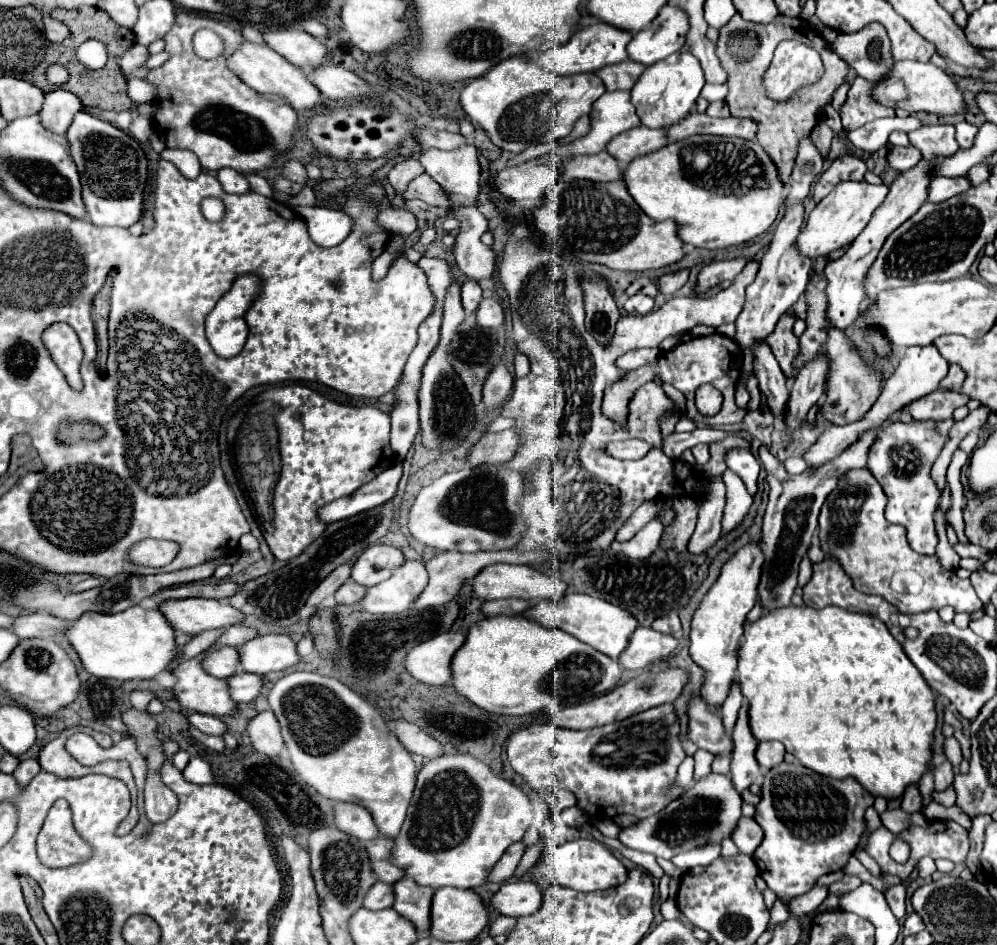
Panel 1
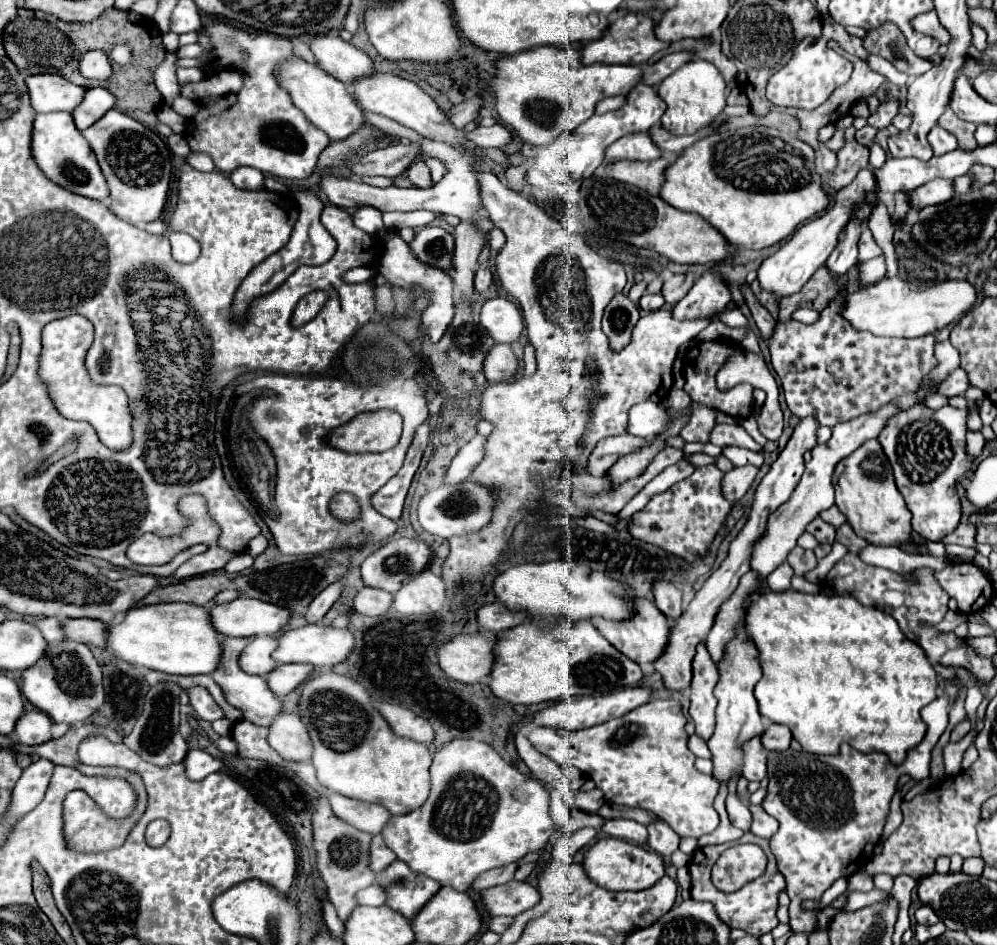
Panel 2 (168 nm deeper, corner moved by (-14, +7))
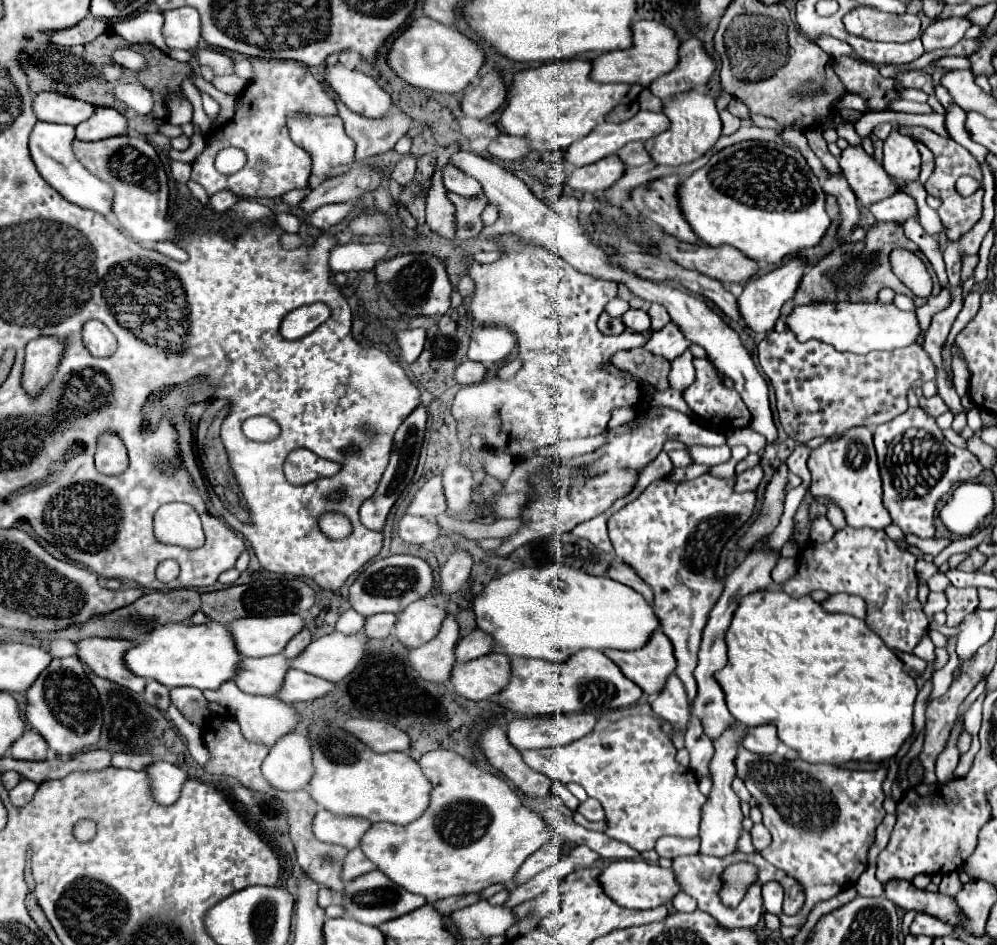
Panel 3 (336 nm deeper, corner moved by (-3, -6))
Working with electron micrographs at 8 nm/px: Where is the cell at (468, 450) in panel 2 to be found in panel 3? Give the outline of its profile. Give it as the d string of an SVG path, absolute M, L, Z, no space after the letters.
M433 476L415 494L413 502L407 508L407 514L433 518L433 516L439 516L443 512L445 512L445 496L443 496L441 476Z

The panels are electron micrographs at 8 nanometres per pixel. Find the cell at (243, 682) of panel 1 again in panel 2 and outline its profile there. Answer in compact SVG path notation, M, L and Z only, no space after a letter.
M278 665L274 671L266 675L266 683L272 693L278 693L278 697L284 697L286 693L294 691L302 681L308 679L308 675L314 671L312 665Z

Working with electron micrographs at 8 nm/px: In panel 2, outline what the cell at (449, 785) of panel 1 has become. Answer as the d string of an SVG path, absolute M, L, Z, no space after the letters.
M454 739L446 743L434 755L430 775L432 789L426 803L408 815L392 817L382 835L386 845L398 855L400 861L408 863L410 869L438 881L440 885L468 891L480 873L508 865L530 851L542 849L556 831L548 815L548 791L542 787L542 783L522 775L486 743L474 739Z

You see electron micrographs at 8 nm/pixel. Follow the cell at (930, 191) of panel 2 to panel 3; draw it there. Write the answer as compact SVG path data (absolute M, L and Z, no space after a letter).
M893 194L891 198L885 198L881 202L875 202L871 208L871 214L875 216L875 220L895 220L895 222L903 222L907 218L917 216L915 210L915 202L911 202L911 198L907 198L907 194Z

